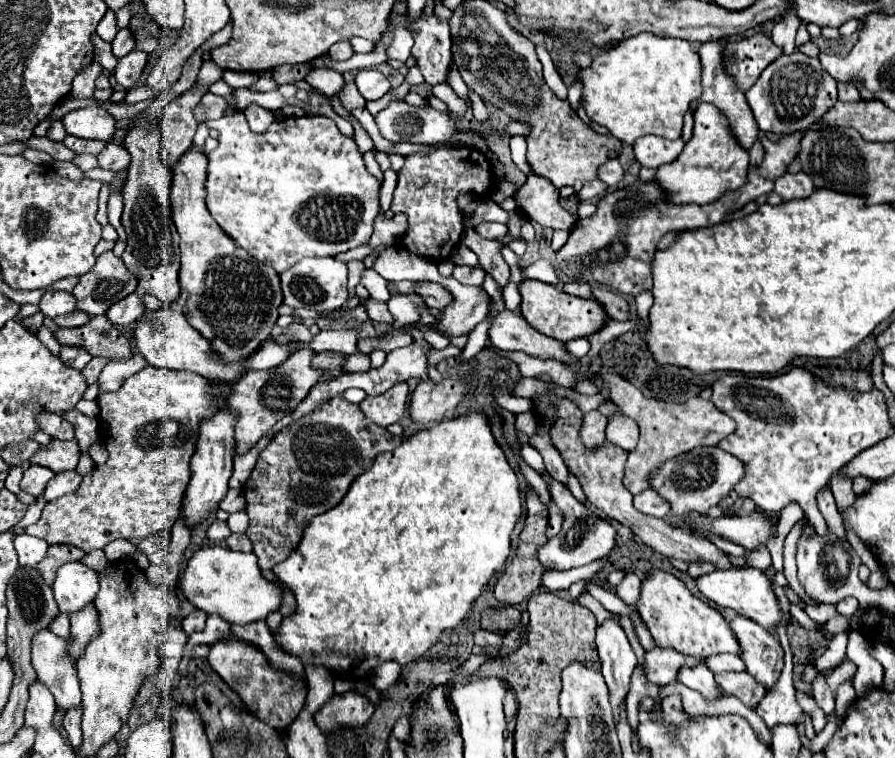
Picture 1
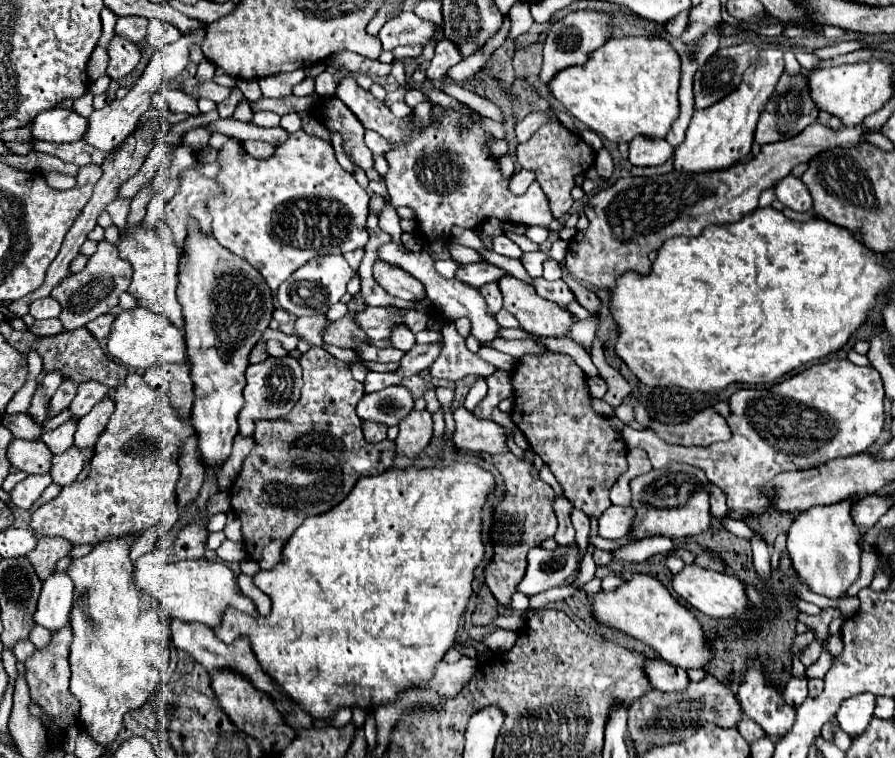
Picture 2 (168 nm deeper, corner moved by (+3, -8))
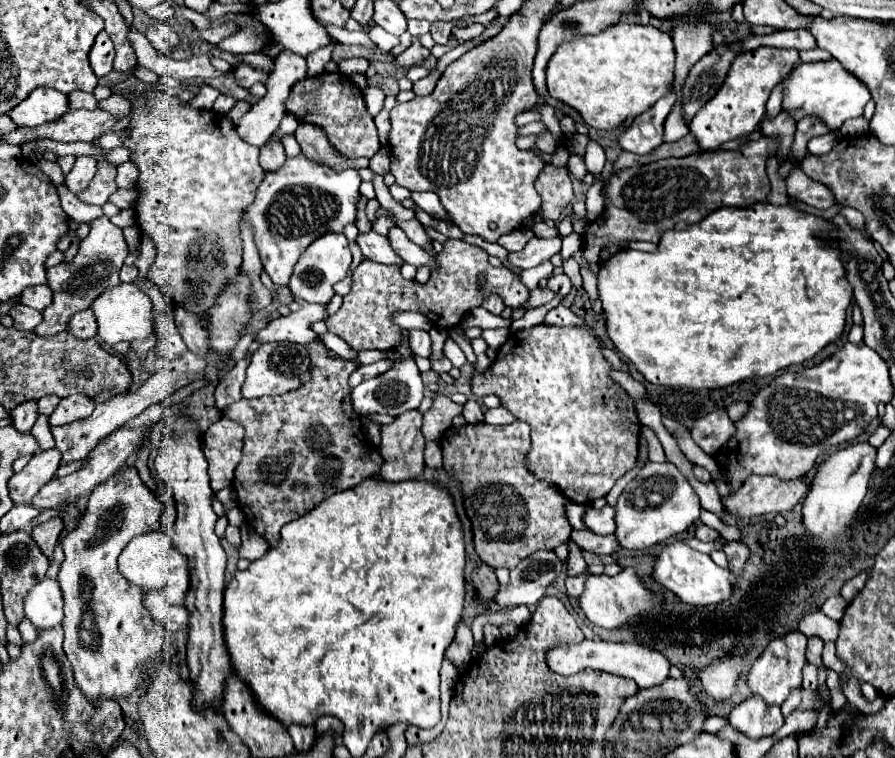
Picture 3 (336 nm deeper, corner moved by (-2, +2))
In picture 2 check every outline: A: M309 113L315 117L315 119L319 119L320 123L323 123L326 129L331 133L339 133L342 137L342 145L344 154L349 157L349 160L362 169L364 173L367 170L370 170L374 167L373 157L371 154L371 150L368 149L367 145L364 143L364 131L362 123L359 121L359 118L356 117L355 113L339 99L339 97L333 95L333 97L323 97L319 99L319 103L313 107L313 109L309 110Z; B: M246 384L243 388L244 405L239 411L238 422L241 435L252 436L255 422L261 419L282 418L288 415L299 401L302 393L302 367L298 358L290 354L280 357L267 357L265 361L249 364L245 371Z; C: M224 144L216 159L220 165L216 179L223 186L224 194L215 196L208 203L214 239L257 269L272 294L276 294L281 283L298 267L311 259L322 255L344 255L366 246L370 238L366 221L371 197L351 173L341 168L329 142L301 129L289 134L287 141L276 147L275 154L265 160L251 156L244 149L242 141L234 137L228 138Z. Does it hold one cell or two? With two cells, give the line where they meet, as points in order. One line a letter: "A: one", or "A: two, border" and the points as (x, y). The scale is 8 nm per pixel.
A: one
B: one
C: one

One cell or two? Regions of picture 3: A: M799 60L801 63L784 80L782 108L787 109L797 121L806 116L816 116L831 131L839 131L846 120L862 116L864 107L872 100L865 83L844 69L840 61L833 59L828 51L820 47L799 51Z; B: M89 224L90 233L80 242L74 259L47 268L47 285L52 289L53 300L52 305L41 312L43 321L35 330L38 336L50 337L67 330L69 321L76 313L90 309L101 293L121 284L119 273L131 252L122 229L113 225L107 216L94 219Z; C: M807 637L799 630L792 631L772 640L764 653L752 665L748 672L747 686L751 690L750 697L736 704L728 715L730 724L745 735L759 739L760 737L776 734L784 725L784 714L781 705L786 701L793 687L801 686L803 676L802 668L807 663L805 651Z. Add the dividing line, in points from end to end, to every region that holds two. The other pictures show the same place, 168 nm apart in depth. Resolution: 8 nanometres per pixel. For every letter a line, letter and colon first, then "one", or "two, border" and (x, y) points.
A: two, border (832, 58), (816, 61), (801, 62)
B: one
C: two, border (751, 694), (758, 695), (770, 705), (778, 704), (780, 706)

